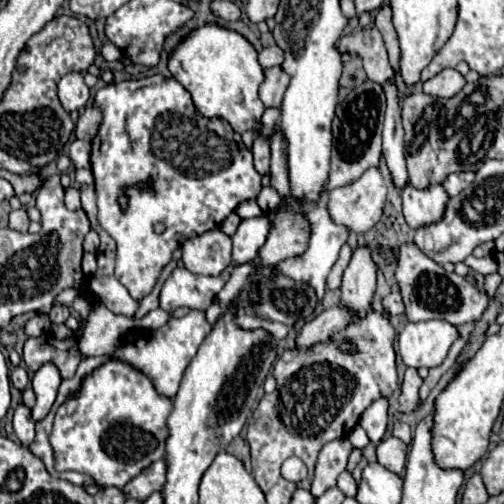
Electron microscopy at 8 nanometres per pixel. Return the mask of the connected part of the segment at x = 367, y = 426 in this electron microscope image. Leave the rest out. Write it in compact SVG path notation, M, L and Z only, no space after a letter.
M386 399L374 401L360 417L360 425L368 433L372 443L378 443L384 437L386 421L388 421L388 401Z

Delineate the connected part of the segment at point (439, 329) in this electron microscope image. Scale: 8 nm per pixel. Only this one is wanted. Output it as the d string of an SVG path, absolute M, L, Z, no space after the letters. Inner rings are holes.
M448 321L408 323L398 335L398 353L406 367L438 367L458 339L458 329Z

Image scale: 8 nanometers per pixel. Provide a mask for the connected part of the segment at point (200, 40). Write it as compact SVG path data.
M204 25L176 47L168 61L168 69L172 77L180 81L188 93L192 93L194 105L204 117L220 117L240 135L244 131L258 135L262 129L260 117L264 113L258 87L264 81L264 69L260 67L256 55L256 49L240 33L218 25Z

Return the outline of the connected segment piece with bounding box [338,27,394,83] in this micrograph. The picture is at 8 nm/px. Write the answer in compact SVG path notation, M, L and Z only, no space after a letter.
M374 27L360 29L354 35L342 37L338 41L338 51L340 53L354 51L364 61L366 75L374 83L384 83L386 79L390 79L394 75L394 71L392 71L392 67L388 63L388 55L386 55L382 35Z

